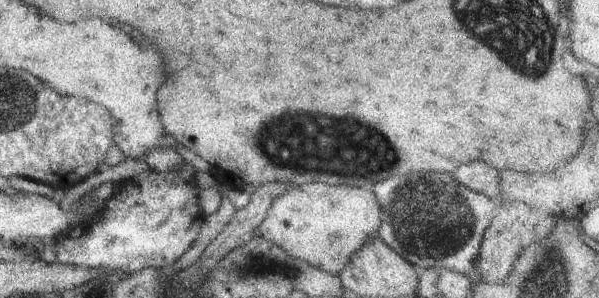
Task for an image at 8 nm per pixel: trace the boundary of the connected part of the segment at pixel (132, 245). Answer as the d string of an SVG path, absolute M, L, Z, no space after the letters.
M183 163L177 171L169 173L151 172L153 183L149 179L139 181L139 177L135 181L123 181L121 185L137 187L117 191L95 209L88 221L55 235L56 261L93 268L104 272L103 275L131 275L151 267L157 271L170 270L197 240L206 214L198 207L199 188L192 165Z

